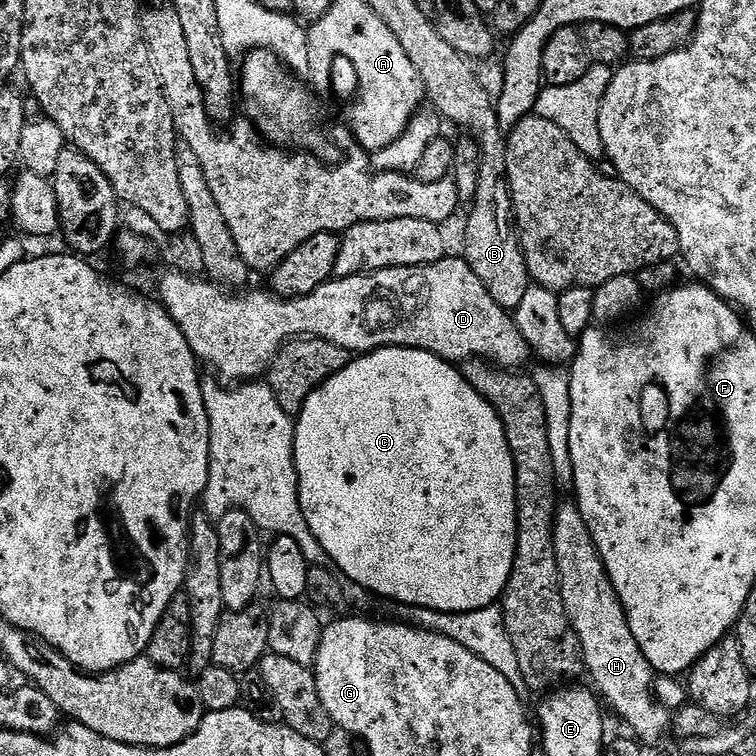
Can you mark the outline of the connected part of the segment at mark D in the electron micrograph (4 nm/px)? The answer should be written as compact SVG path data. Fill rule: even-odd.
M459 255L451 256L433 264L379 268L363 276L333 278L318 286L318 290L293 300L286 300L268 290L244 290L240 292L241 296L227 296L229 293L223 287L207 278L193 278L168 270L160 280L158 300L182 330L197 361L217 368L228 382L252 382L263 377L276 353L293 338L329 340L342 346L349 354L373 352L375 348L417 348L449 362L475 358L495 364L497 368L523 369L523 364L530 360L530 349L509 309L498 306L498 302L490 298L490 290L482 286L482 278L470 270L467 260Z

